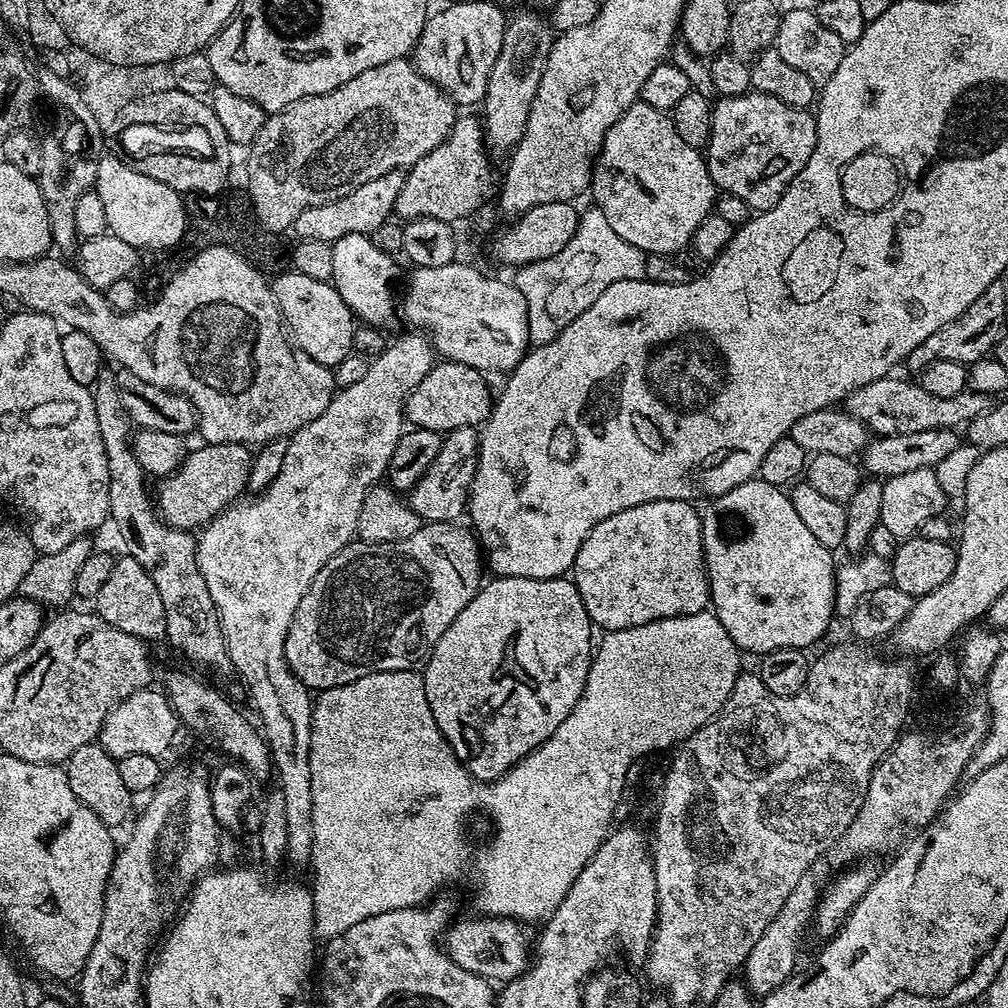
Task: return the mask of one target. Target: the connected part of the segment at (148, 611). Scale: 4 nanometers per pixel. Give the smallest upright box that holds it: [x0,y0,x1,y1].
[94,554,166,642]

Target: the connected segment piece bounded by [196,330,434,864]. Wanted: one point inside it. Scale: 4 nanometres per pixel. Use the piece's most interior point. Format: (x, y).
(258, 559)

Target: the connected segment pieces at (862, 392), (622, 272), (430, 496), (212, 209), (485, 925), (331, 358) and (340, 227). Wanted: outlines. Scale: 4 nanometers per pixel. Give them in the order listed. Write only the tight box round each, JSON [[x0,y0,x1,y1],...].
[[842,374,990,437],[514,206,647,346],[407,428,480,524],[184,194,286,274],[444,916,534,984],[271,270,354,366],[291,170,404,244]]

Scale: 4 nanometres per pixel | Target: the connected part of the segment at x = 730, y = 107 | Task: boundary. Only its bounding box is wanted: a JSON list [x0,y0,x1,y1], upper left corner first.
[708,90,816,213]

